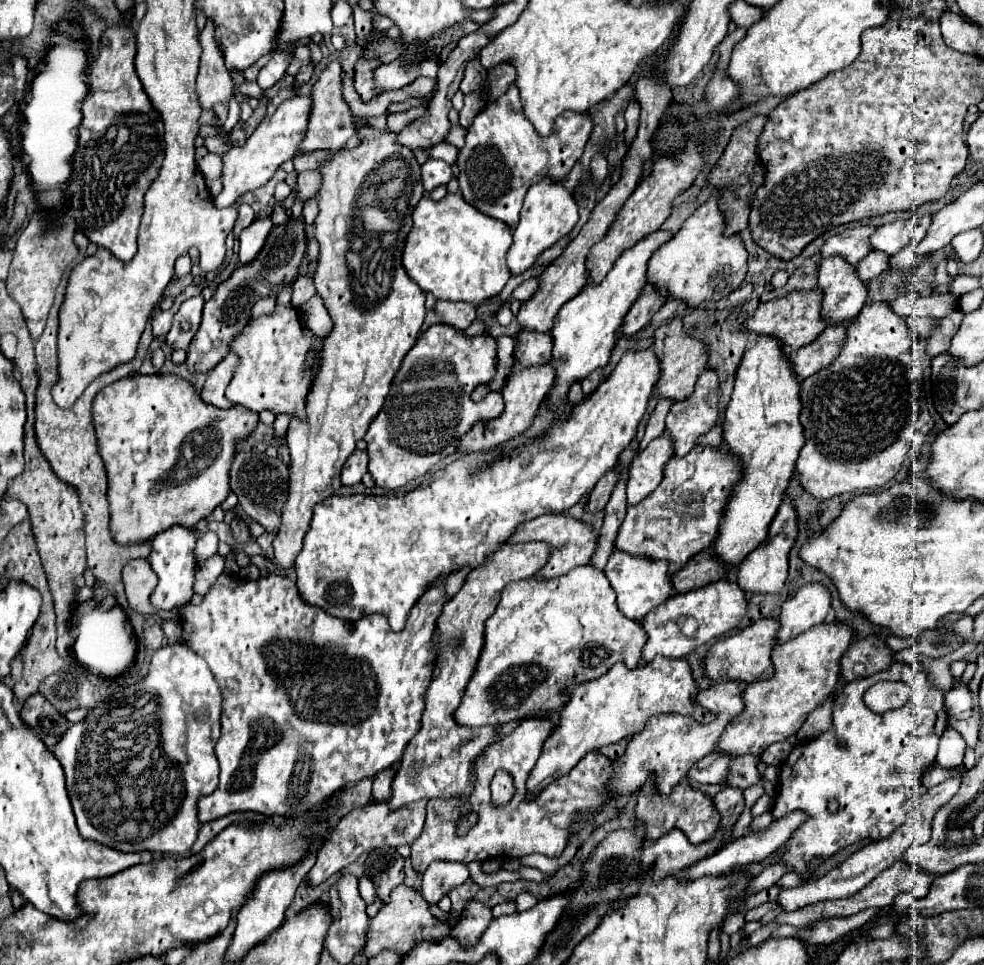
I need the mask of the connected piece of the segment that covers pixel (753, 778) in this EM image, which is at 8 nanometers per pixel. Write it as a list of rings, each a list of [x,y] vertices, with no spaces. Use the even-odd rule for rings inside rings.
[[[748,754],[742,758],[734,758],[728,766],[728,774],[724,776],[724,784],[732,786],[732,788],[748,788],[752,784],[760,782],[760,772],[758,772],[758,762],[760,756],[758,754]]]

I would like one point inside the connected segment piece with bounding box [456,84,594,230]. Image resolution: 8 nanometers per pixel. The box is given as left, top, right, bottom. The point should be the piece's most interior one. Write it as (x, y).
(499, 141)

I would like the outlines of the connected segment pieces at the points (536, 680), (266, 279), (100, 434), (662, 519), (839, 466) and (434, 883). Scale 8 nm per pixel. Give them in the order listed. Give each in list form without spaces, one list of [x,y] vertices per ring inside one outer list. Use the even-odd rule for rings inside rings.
[[[586,564],[552,580],[526,578],[520,582],[510,582],[502,590],[496,612],[484,624],[484,646],[462,702],[454,712],[454,720],[466,728],[498,728],[514,720],[538,718],[564,704],[562,692],[570,684],[594,680],[606,674],[618,662],[622,662],[626,668],[638,668],[644,644],[646,634],[642,632],[640,622],[622,616],[616,606],[616,594],[604,570]]]
[[[288,218],[286,224],[274,226],[274,230],[268,236],[266,248],[260,252],[260,256],[246,266],[238,266],[234,274],[224,280],[216,288],[216,296],[212,296],[204,304],[202,324],[188,348],[186,366],[188,370],[196,374],[210,372],[228,352],[230,352],[230,336],[236,336],[246,320],[250,320],[250,310],[256,300],[278,294],[278,286],[284,282],[294,282],[298,278],[298,266],[306,252],[306,224],[302,218]]]
[[[136,374],[136,376],[126,376],[110,386],[106,386],[102,392],[98,392],[98,396],[94,398],[94,404],[92,404],[92,424],[94,424],[94,430],[96,430],[96,440],[98,440],[98,448],[102,450],[102,460],[104,460],[104,466],[106,466],[106,474],[108,474],[108,502],[110,502],[110,532],[112,532],[112,538],[118,542],[118,544],[142,544],[146,540],[152,540],[156,534],[180,524],[180,526],[186,526],[186,528],[192,528],[196,526],[198,520],[206,518],[212,514],[212,510],[222,504],[226,500],[226,496],[230,494],[230,486],[228,486],[228,472],[230,472],[230,464],[232,464],[232,458],[234,458],[234,444],[242,438],[246,438],[258,424],[258,414],[256,412],[246,412],[246,408],[242,406],[232,406],[230,410],[220,410],[216,406],[210,406],[210,404],[204,404],[200,400],[198,394],[194,394],[194,388],[182,380],[180,376],[176,374],[152,374],[152,376],[142,376],[142,374]],[[198,432],[214,432],[218,438],[216,438],[216,444],[206,444],[206,448],[198,448],[194,444],[194,436],[198,436]]]
[[[696,446],[682,458],[670,458],[658,488],[640,504],[628,506],[614,548],[636,558],[666,560],[668,574],[682,570],[694,554],[712,548],[726,506],[724,500],[738,480],[738,468],[736,456],[710,446]]]
[[[886,302],[866,304],[846,326],[846,342],[836,360],[800,382],[800,422],[806,444],[796,462],[796,474],[802,490],[816,500],[828,500],[846,492],[880,488],[896,476],[910,450],[920,450],[934,422],[922,396],[922,368],[912,352],[914,332],[906,320],[890,312]]]
[[[434,862],[430,866],[430,872],[426,870],[420,894],[432,906],[438,904],[444,894],[458,888],[464,880],[466,880],[466,866],[450,862]]]

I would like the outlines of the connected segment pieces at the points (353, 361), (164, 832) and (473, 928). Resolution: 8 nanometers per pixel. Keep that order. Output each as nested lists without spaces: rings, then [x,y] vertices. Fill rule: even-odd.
[[[372,128],[358,130],[364,138],[362,144],[354,150],[342,150],[332,156],[326,164],[320,166],[322,174],[322,188],[318,190],[318,206],[320,214],[314,224],[314,236],[320,244],[320,262],[316,272],[312,276],[316,294],[324,300],[334,328],[324,338],[322,348],[322,360],[320,368],[316,372],[316,380],[312,384],[312,390],[308,394],[308,420],[292,420],[286,432],[286,444],[290,450],[290,492],[288,500],[282,508],[282,526],[276,532],[274,538],[274,556],[276,562],[282,568],[292,568],[294,558],[298,556],[302,548],[304,534],[308,532],[308,524],[312,520],[312,508],[322,502],[328,496],[334,496],[338,492],[340,484],[340,470],[342,464],[348,460],[348,456],[356,450],[356,442],[364,438],[366,428],[370,426],[370,420],[380,412],[384,398],[390,390],[390,382],[394,378],[394,372],[400,368],[406,352],[416,344],[418,332],[424,322],[424,292],[410,276],[406,276],[406,270],[402,268],[402,244],[406,240],[406,232],[386,232],[386,240],[382,244],[366,244],[358,232],[338,232],[338,204],[342,200],[358,200],[358,196],[346,196],[346,192],[338,192],[338,188],[354,188],[354,184],[366,184],[366,180],[338,180],[338,168],[346,172],[346,176],[370,176],[370,172],[382,172],[390,160],[402,160],[402,164],[410,164],[414,168],[416,158],[410,148],[402,148],[400,144],[394,144],[392,132],[378,132]],[[354,240],[362,244],[362,248],[354,248]]]
[[[182,642],[154,650],[148,674],[140,684],[136,684],[138,696],[100,702],[82,722],[72,724],[56,742],[52,752],[64,768],[68,796],[78,830],[84,838],[122,852],[150,850],[186,854],[192,848],[200,830],[196,802],[218,788],[218,760],[214,756],[214,744],[220,734],[222,702],[218,684],[206,662],[204,672],[194,672],[198,666],[198,654]],[[146,696],[158,702],[160,738],[156,738],[156,730],[146,730]]]
[[[470,900],[458,920],[458,924],[454,924],[450,928],[450,936],[454,940],[458,940],[464,948],[472,948],[478,944],[480,936],[484,934],[484,930],[488,928],[492,920],[492,910],[486,908],[480,902]]]

